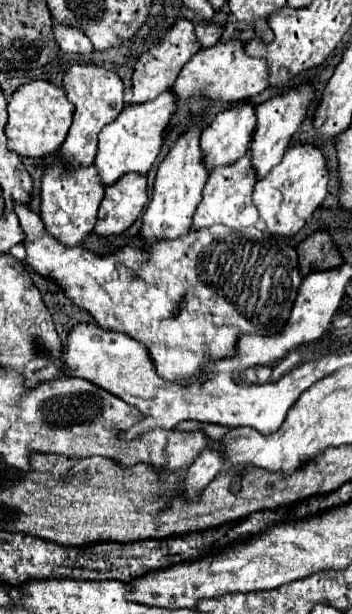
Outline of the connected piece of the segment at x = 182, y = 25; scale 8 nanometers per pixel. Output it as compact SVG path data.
M181 19L167 31L167 35L163 37L163 41L159 45L155 45L153 49L149 49L147 53L143 53L139 57L139 61L135 65L135 73L133 73L133 89L131 89L133 97L131 97L131 101L127 105L141 105L141 103L153 101L161 93L171 89L171 85L177 79L183 65L199 51L199 45L197 45L193 33L195 33L193 23L187 21L187 19Z

